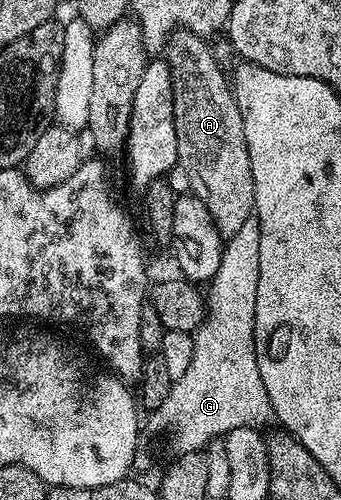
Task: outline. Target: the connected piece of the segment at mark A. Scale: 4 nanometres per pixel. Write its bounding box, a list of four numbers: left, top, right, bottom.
[166,28,256,236]

